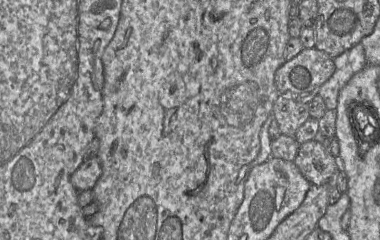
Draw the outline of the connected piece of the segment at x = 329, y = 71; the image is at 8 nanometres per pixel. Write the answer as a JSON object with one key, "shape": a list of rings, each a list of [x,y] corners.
{"shape":[[[316,47],[303,48],[298,55],[286,61],[277,69],[275,85],[281,95],[292,97],[304,104],[309,104],[319,95],[321,86],[333,75],[334,71],[334,60],[325,52]]]}

